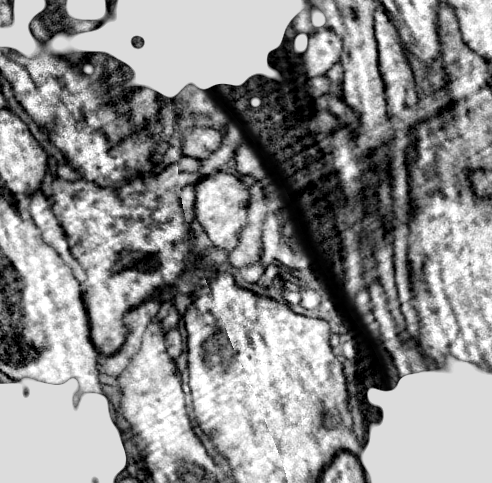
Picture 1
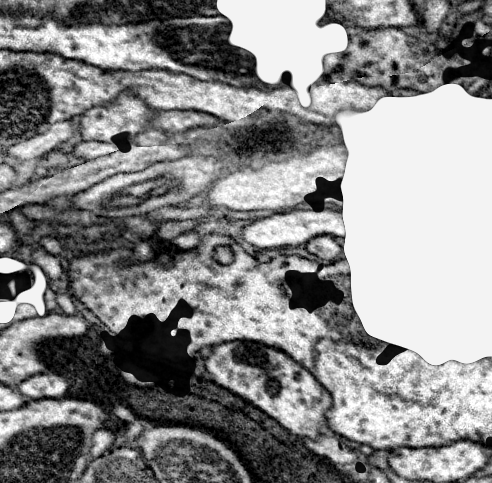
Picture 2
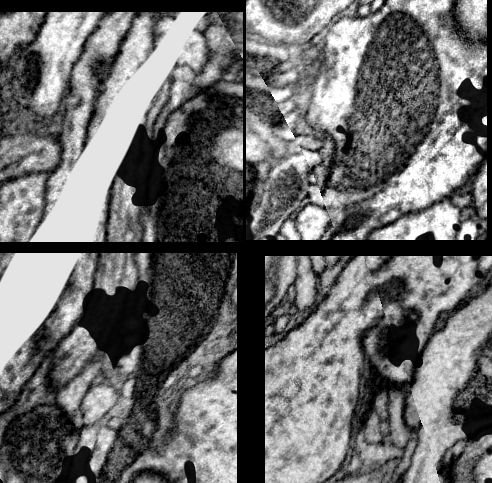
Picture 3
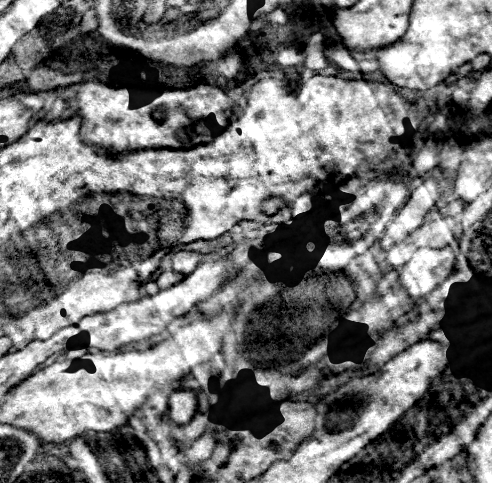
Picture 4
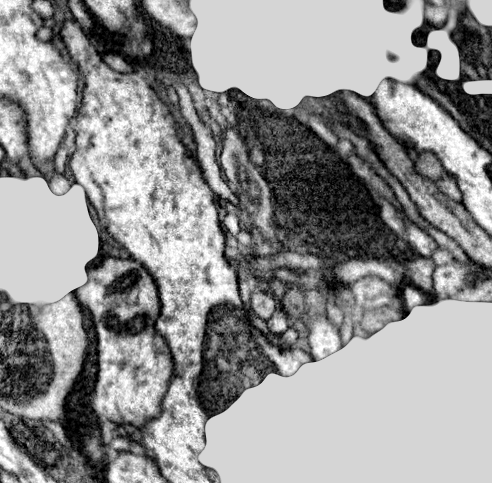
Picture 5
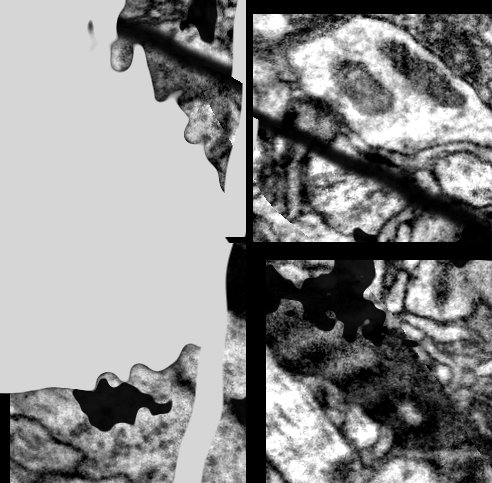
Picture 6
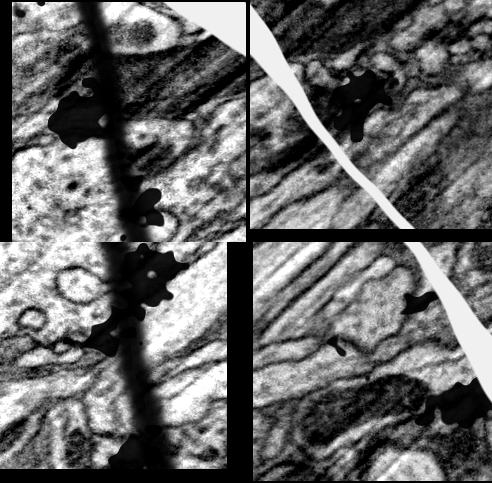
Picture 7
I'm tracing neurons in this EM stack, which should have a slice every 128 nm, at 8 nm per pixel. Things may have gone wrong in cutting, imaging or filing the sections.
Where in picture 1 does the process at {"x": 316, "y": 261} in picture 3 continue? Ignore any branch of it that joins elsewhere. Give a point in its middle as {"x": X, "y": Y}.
{"x": 245, "y": 254}

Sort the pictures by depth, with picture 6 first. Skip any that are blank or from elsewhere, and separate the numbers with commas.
6, 1, 3, 5, 4, 2, 7

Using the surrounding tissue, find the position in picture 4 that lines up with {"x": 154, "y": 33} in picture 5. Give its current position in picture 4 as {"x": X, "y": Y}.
{"x": 459, "y": 160}

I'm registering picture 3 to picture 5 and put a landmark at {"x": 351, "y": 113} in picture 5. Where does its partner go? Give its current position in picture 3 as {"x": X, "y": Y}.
{"x": 106, "y": 280}

